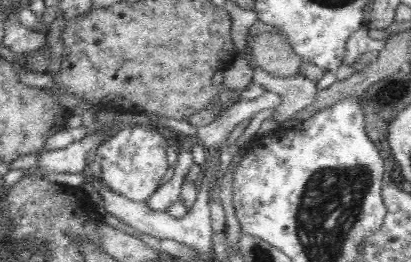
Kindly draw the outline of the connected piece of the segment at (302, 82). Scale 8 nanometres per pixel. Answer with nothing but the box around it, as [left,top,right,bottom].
[254,66,322,129]

